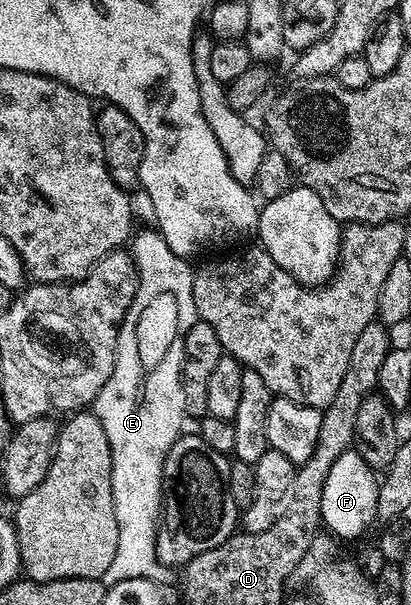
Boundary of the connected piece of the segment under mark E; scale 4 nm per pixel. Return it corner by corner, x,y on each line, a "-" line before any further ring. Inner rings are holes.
155,228
138,233
130,241
138,274
136,294
120,324
114,371
94,402
94,412
102,423
102,431
106,431
106,439
110,439
110,483
114,515
118,519
118,551
114,551
114,560
102,578
108,587
139,577
167,582
169,566
160,562
156,550
156,531
162,512
164,460
185,428
180,372
186,331
190,331
198,319
192,290
193,266
188,266
191,264
185,258
174,255
166,239

